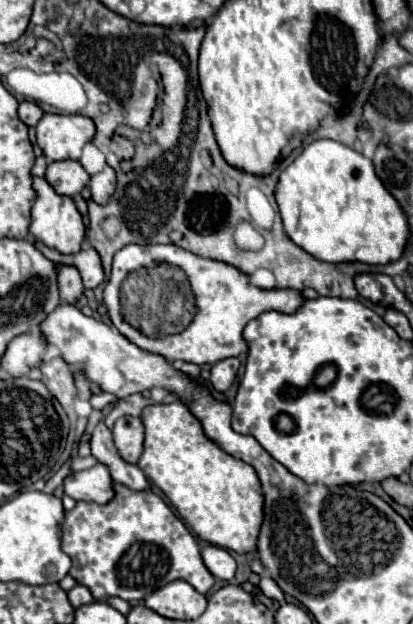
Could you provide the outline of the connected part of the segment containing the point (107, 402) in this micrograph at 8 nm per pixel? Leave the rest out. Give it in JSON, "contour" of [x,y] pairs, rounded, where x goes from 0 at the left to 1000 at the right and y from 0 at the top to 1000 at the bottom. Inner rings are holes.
{"contour":[[[235,631],[220,635],[220,651],[235,657],[249,657],[259,651],[278,651],[288,644],[288,638],[278,638],[278,631]]]}

